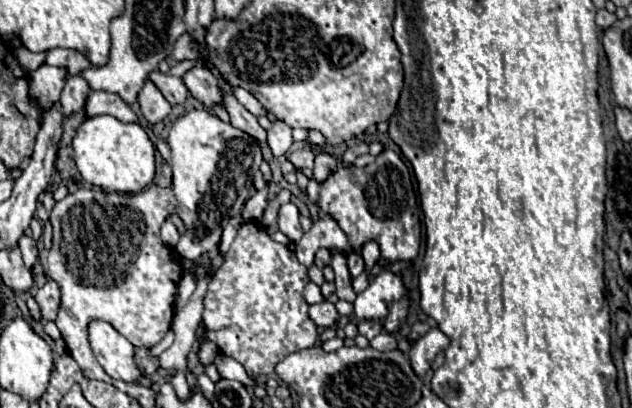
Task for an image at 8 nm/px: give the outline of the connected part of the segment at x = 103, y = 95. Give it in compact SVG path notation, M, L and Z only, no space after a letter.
M89 91L87 103L85 103L85 117L97 117L97 115L113 115L123 123L137 121L137 115L131 111L127 103L123 103L119 95L107 93L107 91Z

